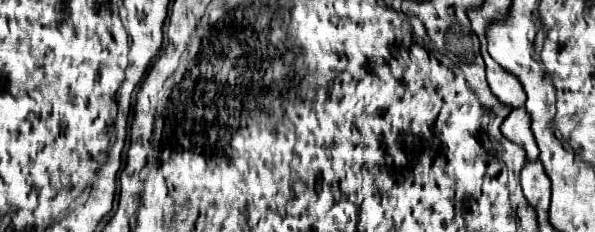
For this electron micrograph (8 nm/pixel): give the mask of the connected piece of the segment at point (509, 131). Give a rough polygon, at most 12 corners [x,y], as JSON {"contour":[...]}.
{"contour":[[515,108],[501,126],[503,134],[537,160],[529,114]]}

